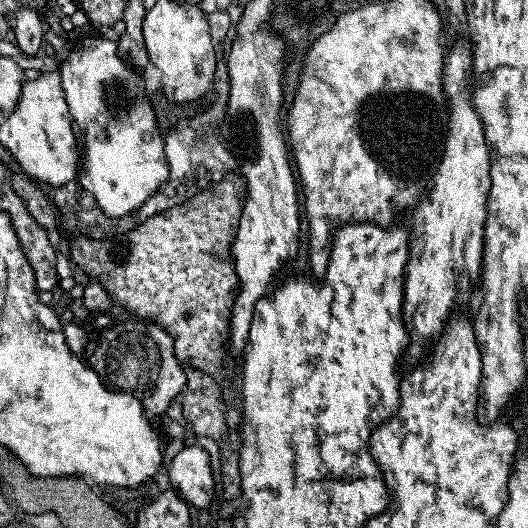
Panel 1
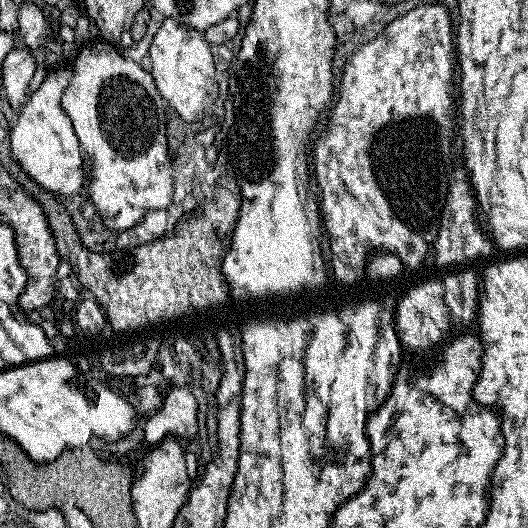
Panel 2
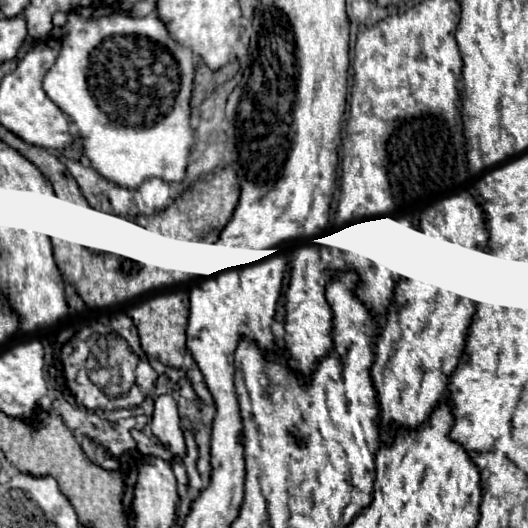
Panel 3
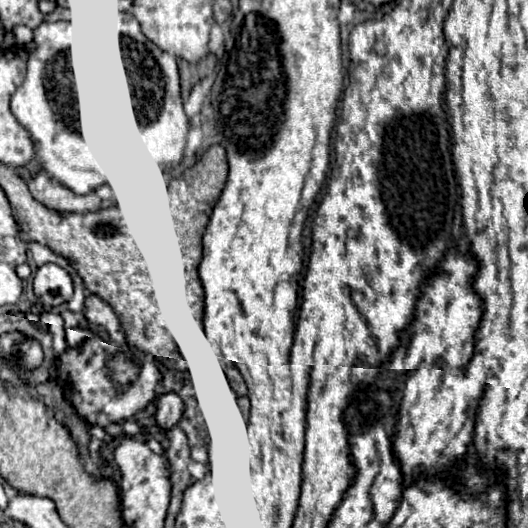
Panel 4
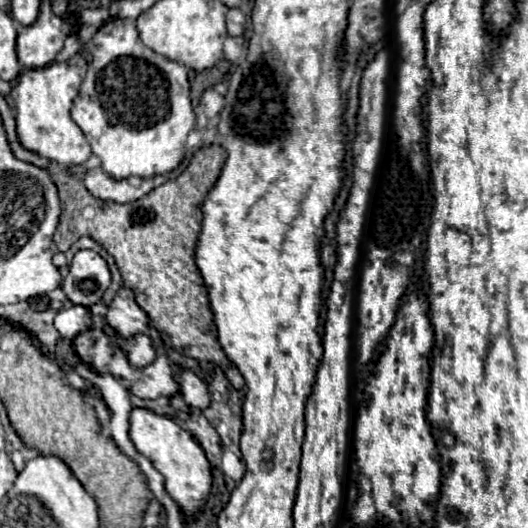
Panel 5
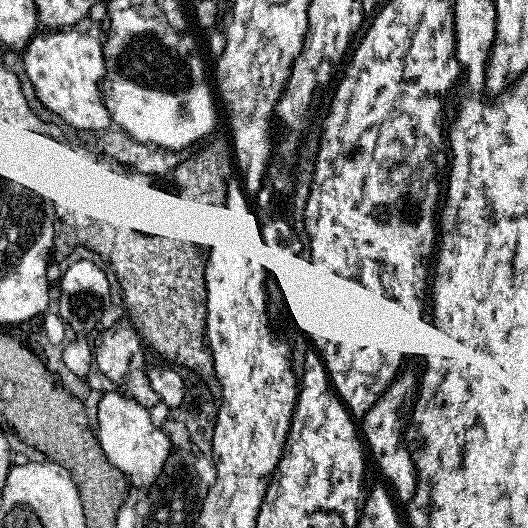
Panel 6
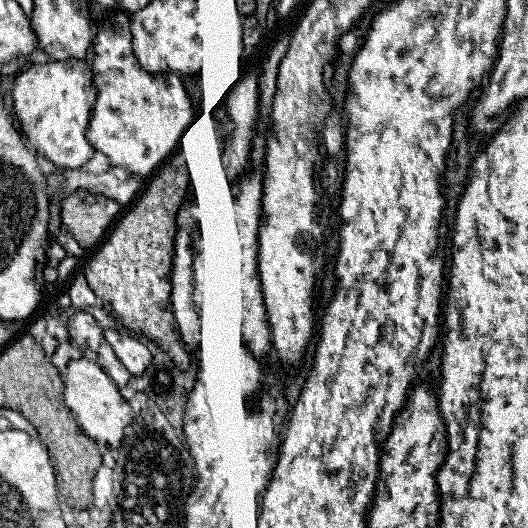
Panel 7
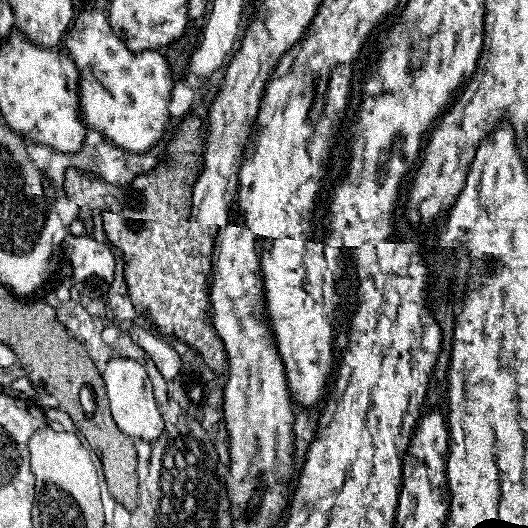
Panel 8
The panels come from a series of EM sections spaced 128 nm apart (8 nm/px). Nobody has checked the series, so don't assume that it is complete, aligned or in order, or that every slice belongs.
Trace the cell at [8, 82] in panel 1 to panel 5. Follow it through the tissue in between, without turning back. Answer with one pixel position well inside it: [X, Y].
[38, 44]

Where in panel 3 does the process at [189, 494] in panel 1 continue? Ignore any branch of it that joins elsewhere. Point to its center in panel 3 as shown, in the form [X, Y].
[166, 426]

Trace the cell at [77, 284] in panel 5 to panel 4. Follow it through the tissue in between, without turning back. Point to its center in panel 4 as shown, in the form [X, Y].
[53, 286]

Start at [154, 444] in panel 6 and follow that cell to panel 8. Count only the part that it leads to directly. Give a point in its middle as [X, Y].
[134, 409]

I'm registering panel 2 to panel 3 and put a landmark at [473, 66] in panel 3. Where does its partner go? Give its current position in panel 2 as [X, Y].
[471, 63]

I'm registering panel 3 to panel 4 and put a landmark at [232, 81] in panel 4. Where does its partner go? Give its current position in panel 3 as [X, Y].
[253, 80]

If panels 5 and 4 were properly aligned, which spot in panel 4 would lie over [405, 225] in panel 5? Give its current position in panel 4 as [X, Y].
[430, 231]

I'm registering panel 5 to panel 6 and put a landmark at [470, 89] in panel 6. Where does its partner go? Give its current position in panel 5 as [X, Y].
[450, 97]

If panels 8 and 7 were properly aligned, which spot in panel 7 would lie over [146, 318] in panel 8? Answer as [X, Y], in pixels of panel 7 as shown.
[104, 304]

